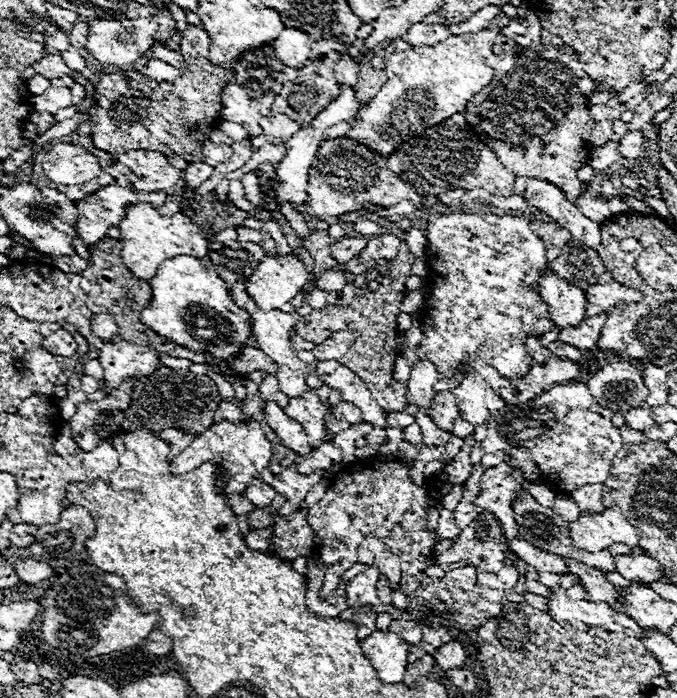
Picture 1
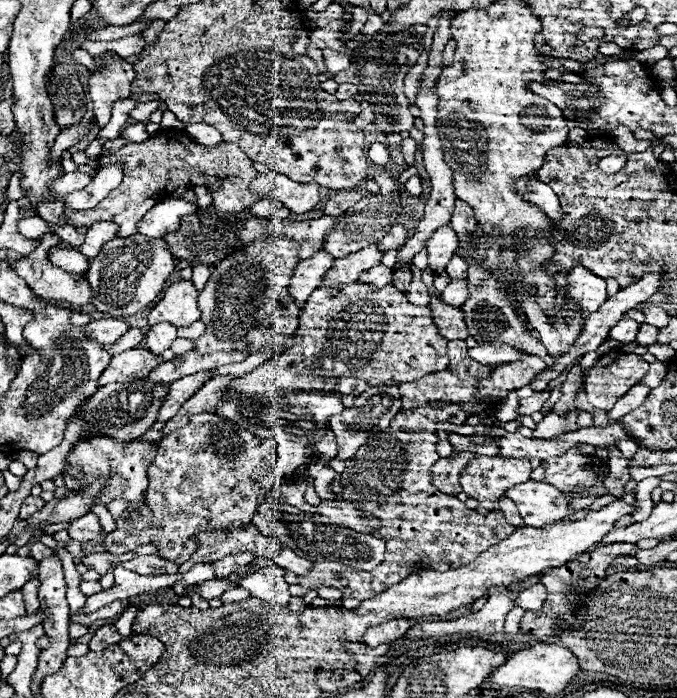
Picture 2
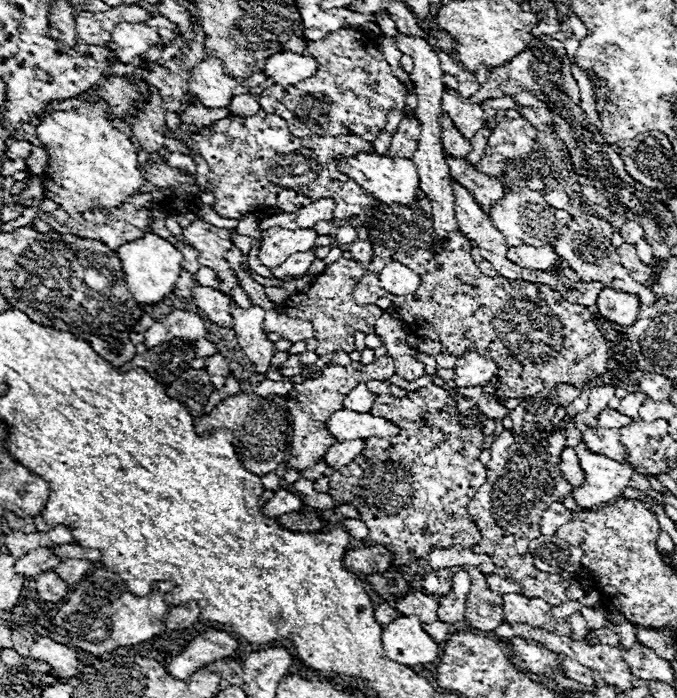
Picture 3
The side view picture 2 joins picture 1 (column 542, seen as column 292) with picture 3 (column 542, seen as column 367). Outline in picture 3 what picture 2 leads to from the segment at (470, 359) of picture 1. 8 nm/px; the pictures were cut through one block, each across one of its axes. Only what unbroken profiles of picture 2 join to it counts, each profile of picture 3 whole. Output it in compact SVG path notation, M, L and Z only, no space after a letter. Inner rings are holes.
M380 204L378 208L374 208L372 212L372 220L368 220L366 228L370 230L370 236L368 240L374 244L374 258L372 258L372 266L384 266L384 264L390 264L390 262L402 262L404 266L408 266L410 270L414 270L422 284L416 292L408 294L408 296L394 296L390 292L382 292L382 296L386 296L392 304L394 304L394 312L406 320L406 326L416 334L416 336L422 336L422 338L428 338L428 340L438 340L442 344L442 352L444 354L450 354L450 356L460 356L464 354L466 350L476 350L478 354L484 354L486 358L492 358L496 364L498 364L498 379L492 379L492 387L484 387L484 391L489 394L496 394L500 398L528 398L528 396L536 396L538 392L542 392L544 388L556 388L558 382L564 382L564 384L572 384L572 386L584 386L588 382L594 382L598 380L606 368L608 368L608 346L606 346L606 338L602 336L602 332L598 330L596 322L594 322L594 316L586 310L586 306L576 306L576 304L570 304L562 298L560 292L552 290L550 286L536 286L532 282L524 282L524 280L508 280L508 278L490 278L486 274L480 272L480 268L474 264L474 260L470 258L470 240L464 238L464 234L460 230L456 230L448 240L446 240L446 248L442 250L442 254L432 254L432 246L430 246L430 236L434 234L434 228L432 228L432 222L428 218L422 218L422 210L418 206L412 206L412 208L404 208L404 206L386 206L386 204Z

